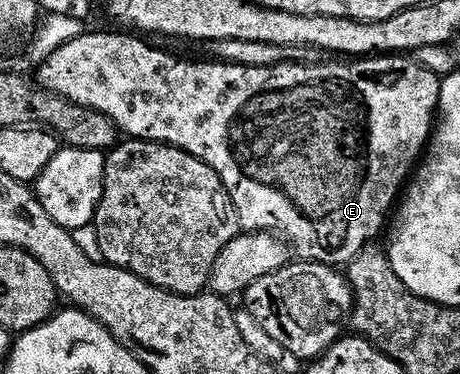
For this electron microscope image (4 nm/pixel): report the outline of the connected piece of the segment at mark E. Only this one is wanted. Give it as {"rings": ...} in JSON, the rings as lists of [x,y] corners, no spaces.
{"rings":[[[86,29],[81,35],[74,37],[60,45],[58,49],[54,49],[52,53],[48,53],[48,57],[44,57],[42,63],[37,64],[36,82],[38,86],[43,87],[46,91],[56,93],[60,97],[64,97],[68,101],[72,101],[76,105],[88,105],[88,109],[96,109],[100,113],[104,113],[104,117],[108,117],[116,126],[123,136],[131,139],[151,139],[157,143],[167,143],[173,147],[184,149],[188,153],[192,153],[192,157],[196,157],[200,161],[204,161],[204,165],[212,165],[212,169],[216,169],[216,173],[220,177],[220,181],[224,185],[224,189],[228,189],[228,197],[232,197],[232,205],[238,214],[238,225],[243,232],[247,231],[268,231],[271,233],[281,233],[284,236],[285,242],[291,248],[294,247],[299,251],[301,258],[306,261],[315,263],[328,263],[331,265],[345,265],[349,263],[352,257],[356,257],[356,253],[363,251],[366,246],[373,244],[374,239],[382,231],[382,226],[387,226],[388,216],[391,214],[392,208],[395,206],[396,200],[399,198],[400,192],[403,190],[404,184],[409,180],[416,164],[419,162],[420,156],[423,154],[424,148],[432,134],[432,128],[436,122],[436,112],[438,109],[438,85],[440,76],[432,73],[428,69],[424,69],[424,65],[420,65],[413,57],[407,57],[402,53],[378,53],[373,57],[358,57],[353,61],[334,61],[338,63],[325,63],[319,61],[316,63],[308,63],[305,61],[287,61],[284,63],[269,63],[268,65],[244,65],[243,63],[227,63],[225,61],[206,61],[210,63],[193,63],[190,59],[181,59],[178,55],[173,55],[170,51],[161,51],[158,47],[153,47],[150,43],[145,43],[143,36],[138,33],[127,33],[122,29],[114,29],[118,31],[91,31]]]}

